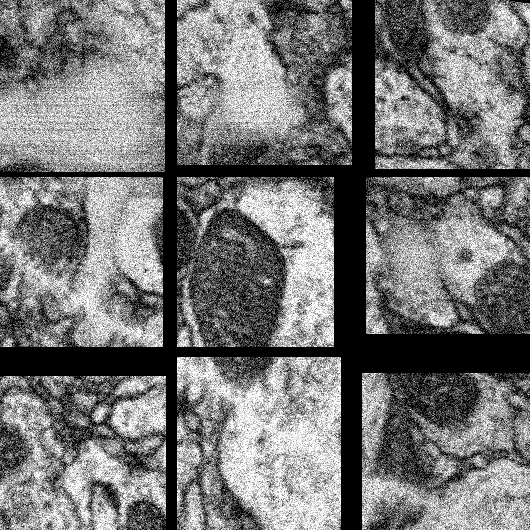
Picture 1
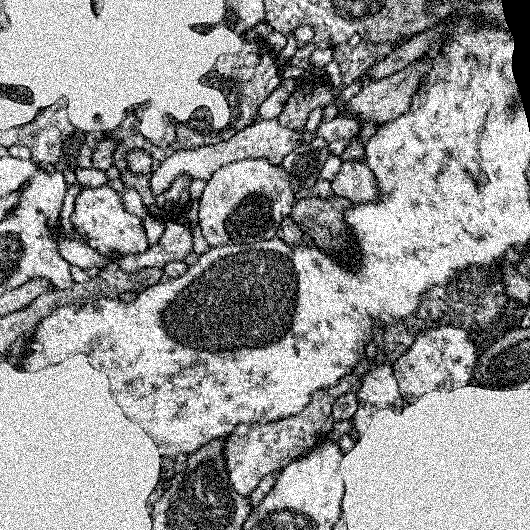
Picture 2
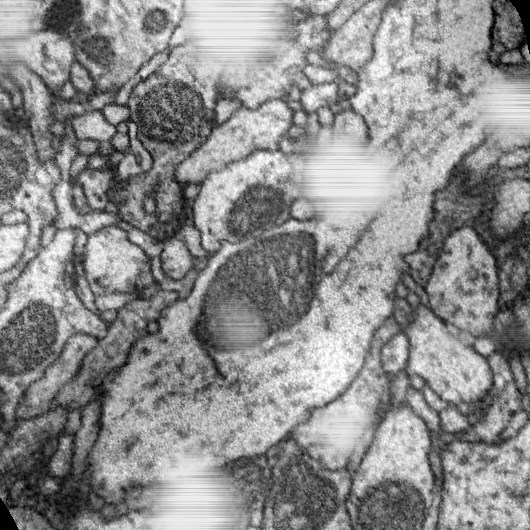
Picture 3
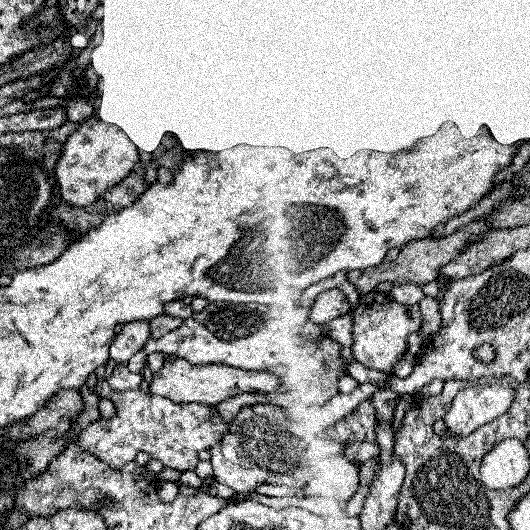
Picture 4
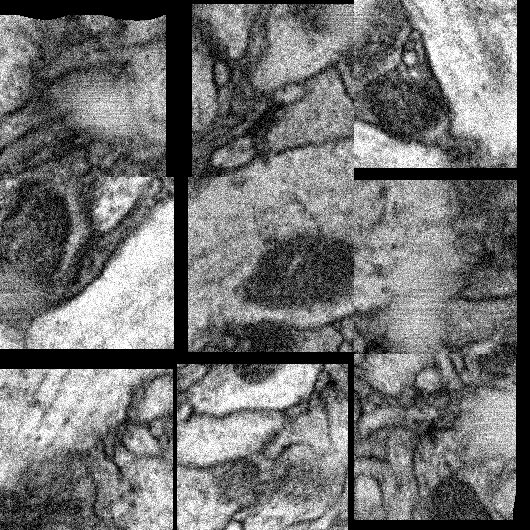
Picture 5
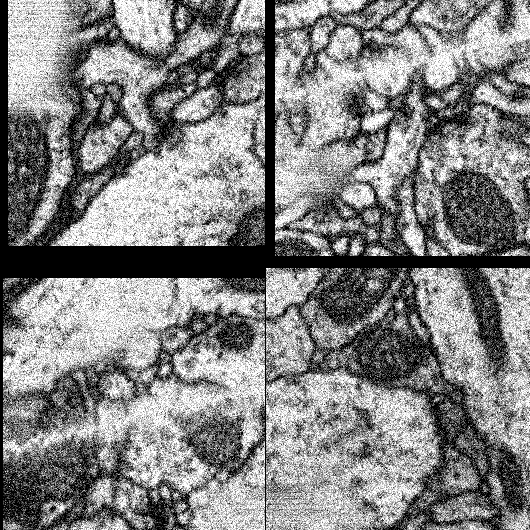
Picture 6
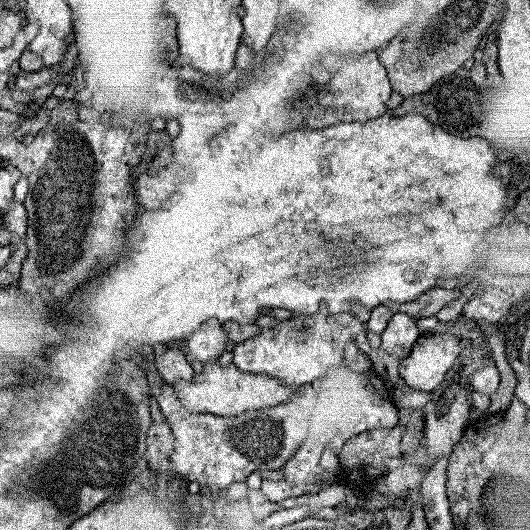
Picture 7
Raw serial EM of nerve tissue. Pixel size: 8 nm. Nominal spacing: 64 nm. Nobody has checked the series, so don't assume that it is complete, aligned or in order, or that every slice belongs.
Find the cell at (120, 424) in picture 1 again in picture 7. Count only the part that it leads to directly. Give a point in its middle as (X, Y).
(434, 355)

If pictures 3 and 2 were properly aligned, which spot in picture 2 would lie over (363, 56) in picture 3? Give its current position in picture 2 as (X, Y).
(403, 112)

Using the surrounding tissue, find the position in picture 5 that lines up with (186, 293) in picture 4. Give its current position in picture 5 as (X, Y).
(221, 318)

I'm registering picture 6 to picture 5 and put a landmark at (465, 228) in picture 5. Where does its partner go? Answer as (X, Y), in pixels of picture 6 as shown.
(459, 454)

